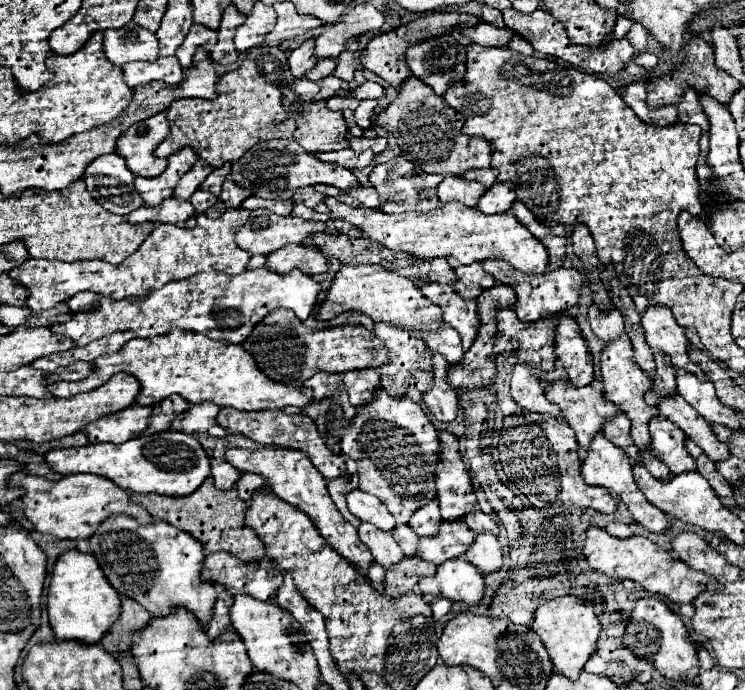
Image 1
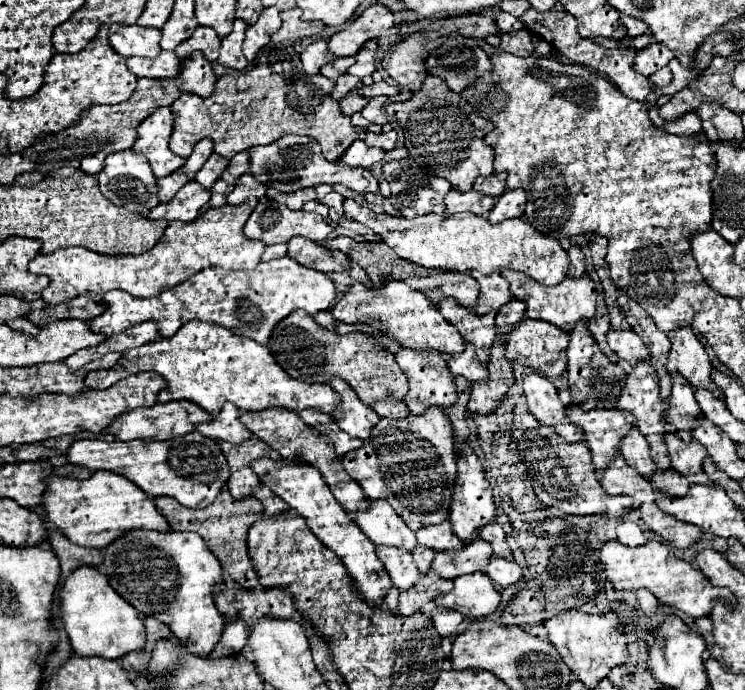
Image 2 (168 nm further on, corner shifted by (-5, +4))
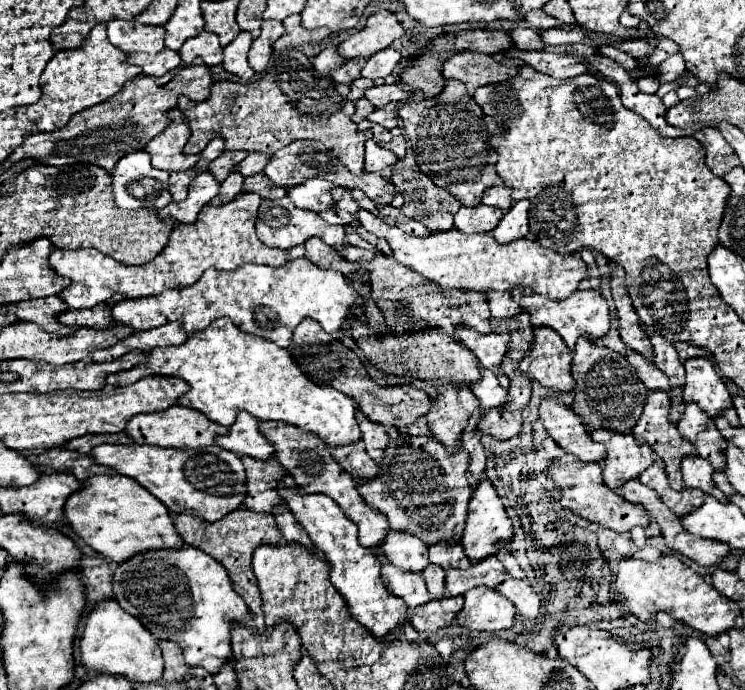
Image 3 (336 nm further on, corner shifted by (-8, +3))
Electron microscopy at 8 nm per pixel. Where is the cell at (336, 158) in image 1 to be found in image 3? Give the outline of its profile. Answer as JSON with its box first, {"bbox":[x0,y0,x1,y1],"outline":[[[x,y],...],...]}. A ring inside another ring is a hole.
{"bbox":[364,139,396,171],"outline":[[[372,139],[366,141],[366,159],[364,159],[364,169],[366,171],[382,171],[384,167],[390,167],[396,163],[396,155],[388,149],[378,147]]]}

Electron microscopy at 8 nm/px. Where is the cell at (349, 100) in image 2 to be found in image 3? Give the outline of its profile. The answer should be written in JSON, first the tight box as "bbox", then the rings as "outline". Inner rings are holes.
{"bbox":[352,97,374,123],"outline":[[[362,97],[362,99],[356,101],[356,113],[352,115],[352,121],[354,121],[354,123],[360,123],[360,121],[366,119],[372,111],[374,111],[374,105],[372,105],[368,99]]]}

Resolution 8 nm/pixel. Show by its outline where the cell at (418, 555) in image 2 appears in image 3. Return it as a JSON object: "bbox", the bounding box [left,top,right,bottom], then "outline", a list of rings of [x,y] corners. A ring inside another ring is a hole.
{"bbox":[422,563,446,599],"outline":[[[432,563],[422,571],[422,577],[424,577],[426,585],[428,585],[428,591],[430,591],[432,599],[444,597],[444,593],[446,593],[444,575],[446,575],[446,571],[442,571],[438,565],[432,565]]]}

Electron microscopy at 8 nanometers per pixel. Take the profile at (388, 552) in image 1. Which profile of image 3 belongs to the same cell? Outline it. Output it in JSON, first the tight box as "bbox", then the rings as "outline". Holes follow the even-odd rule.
{"bbox":[382,563,430,607],"outline":[[[392,563],[382,565],[382,581],[386,589],[406,601],[408,607],[422,605],[424,601],[430,601],[430,593],[426,589],[426,583],[420,573],[398,569]]]}

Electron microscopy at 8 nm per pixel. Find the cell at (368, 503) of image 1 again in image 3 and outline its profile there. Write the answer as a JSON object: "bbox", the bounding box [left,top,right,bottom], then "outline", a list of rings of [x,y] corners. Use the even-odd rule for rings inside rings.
{"bbox":[378,531,430,571],"outline":[[[388,531],[378,549],[390,563],[394,563],[400,569],[422,571],[430,563],[426,545],[412,533]]]}

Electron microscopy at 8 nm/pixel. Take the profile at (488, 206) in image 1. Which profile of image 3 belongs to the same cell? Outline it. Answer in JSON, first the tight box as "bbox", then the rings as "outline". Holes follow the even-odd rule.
{"bbox":[492,199,530,243],"outline":[[[522,199],[522,201],[516,201],[502,215],[498,227],[492,231],[496,241],[508,243],[508,241],[514,241],[514,239],[528,235],[528,207],[530,207],[530,201]]]}

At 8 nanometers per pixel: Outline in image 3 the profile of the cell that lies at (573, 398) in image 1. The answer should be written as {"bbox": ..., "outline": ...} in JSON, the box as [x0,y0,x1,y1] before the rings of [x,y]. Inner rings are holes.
{"bbox":[590,429,656,489],"outline":[[[594,429],[590,437],[604,443],[608,451],[602,475],[610,489],[620,487],[624,481],[636,479],[656,459],[650,445],[640,443],[632,433],[626,435],[610,429]]]}

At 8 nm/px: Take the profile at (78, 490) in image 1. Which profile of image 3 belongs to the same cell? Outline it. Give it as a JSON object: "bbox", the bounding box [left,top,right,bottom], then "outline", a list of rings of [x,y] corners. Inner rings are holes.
{"bbox":[64,475,184,563],"outline":[[[124,475],[90,477],[80,491],[68,497],[64,517],[86,545],[116,563],[132,557],[132,553],[140,553],[140,549],[178,549],[184,545],[172,525],[168,509],[142,485]]]}

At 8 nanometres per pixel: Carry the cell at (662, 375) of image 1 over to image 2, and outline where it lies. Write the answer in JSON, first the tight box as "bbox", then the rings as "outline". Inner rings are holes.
{"bbox":[667,374,703,444],"outline":[[[673,374],[673,392],[669,398],[667,420],[677,426],[677,436],[687,444],[693,440],[693,420],[703,416],[701,408],[697,408],[697,400],[693,396],[693,386],[685,382],[681,374]]]}

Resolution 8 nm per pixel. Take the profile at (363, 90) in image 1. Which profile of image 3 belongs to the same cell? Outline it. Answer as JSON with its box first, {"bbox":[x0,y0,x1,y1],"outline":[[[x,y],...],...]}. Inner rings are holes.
{"bbox":[364,85,412,107],"outline":[[[382,85],[382,87],[372,87],[366,89],[364,97],[374,105],[374,107],[384,107],[390,101],[406,101],[412,93],[402,89],[400,85]]]}

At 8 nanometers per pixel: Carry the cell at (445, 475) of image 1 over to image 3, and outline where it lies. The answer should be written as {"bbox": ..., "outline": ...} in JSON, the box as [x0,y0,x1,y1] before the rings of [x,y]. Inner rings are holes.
{"bbox":[462,479,512,561],"outline":[[[482,479],[476,489],[474,489],[474,495],[470,499],[470,505],[468,505],[468,519],[466,519],[466,529],[464,529],[464,535],[462,535],[462,547],[468,555],[470,561],[480,561],[480,557],[488,557],[488,555],[494,555],[496,549],[500,549],[506,541],[510,541],[512,537],[512,523],[502,507],[502,501],[500,497],[496,495],[496,489],[494,485],[490,483],[490,479]]]}

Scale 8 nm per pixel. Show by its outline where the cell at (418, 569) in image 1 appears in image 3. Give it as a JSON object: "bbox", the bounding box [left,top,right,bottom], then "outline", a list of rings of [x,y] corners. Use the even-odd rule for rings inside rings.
{"bbox":[410,597,464,633],"outline":[[[442,597],[442,599],[428,601],[428,603],[412,609],[410,623],[416,631],[434,633],[434,631],[454,623],[454,617],[456,617],[458,609],[462,609],[462,603],[464,603],[462,597]]]}

